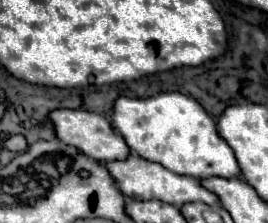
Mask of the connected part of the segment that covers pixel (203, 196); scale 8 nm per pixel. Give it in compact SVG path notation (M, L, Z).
M132 153L124 161L112 161L112 163L104 163L104 165L112 173L112 177L116 179L120 191L126 197L130 197L130 199L136 199L136 201L160 199L160 201L176 205L176 207L182 207L182 205L192 203L192 201L202 201L202 203L208 203L208 205L216 205L218 203L218 195L214 195L212 191L208 191L206 187L202 187L200 179L176 175L176 173L168 171L166 167L162 167L160 163L152 163L148 159L142 159L138 153Z

